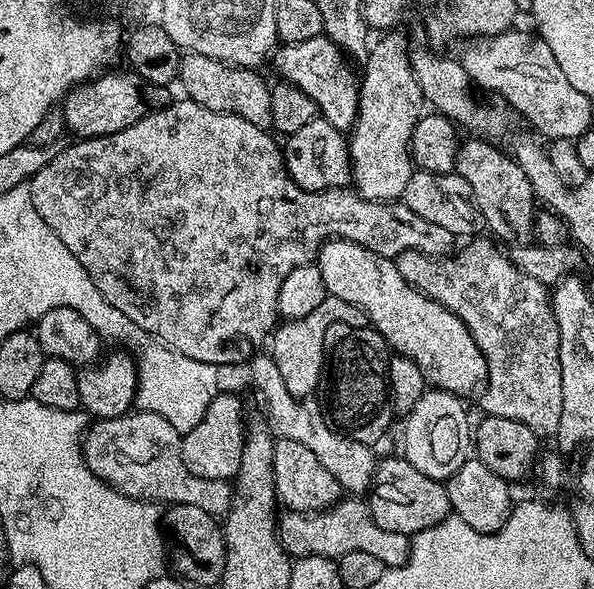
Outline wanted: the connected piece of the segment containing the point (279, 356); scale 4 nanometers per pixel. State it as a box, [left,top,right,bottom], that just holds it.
[269,297,369,397]

